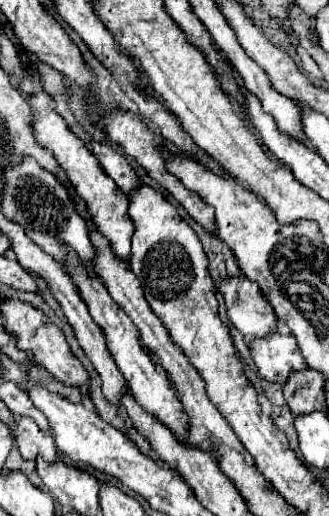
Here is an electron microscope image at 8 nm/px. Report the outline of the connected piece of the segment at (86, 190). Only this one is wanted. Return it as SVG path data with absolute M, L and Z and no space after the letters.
M38 73L26 75L26 79L20 83L20 91L24 95L28 95L32 129L34 129L34 137L38 139L40 147L46 147L54 155L54 159L58 161L60 169L64 169L66 181L74 187L76 195L86 203L86 209L90 213L92 223L110 241L110 247L112 247L116 259L128 261L130 259L130 239L134 233L134 221L128 215L128 197L102 171L102 167L98 167L98 159L94 159L92 151L86 149L86 143L80 137L76 137L68 129L62 115L56 113L54 99L42 89L42 79Z

